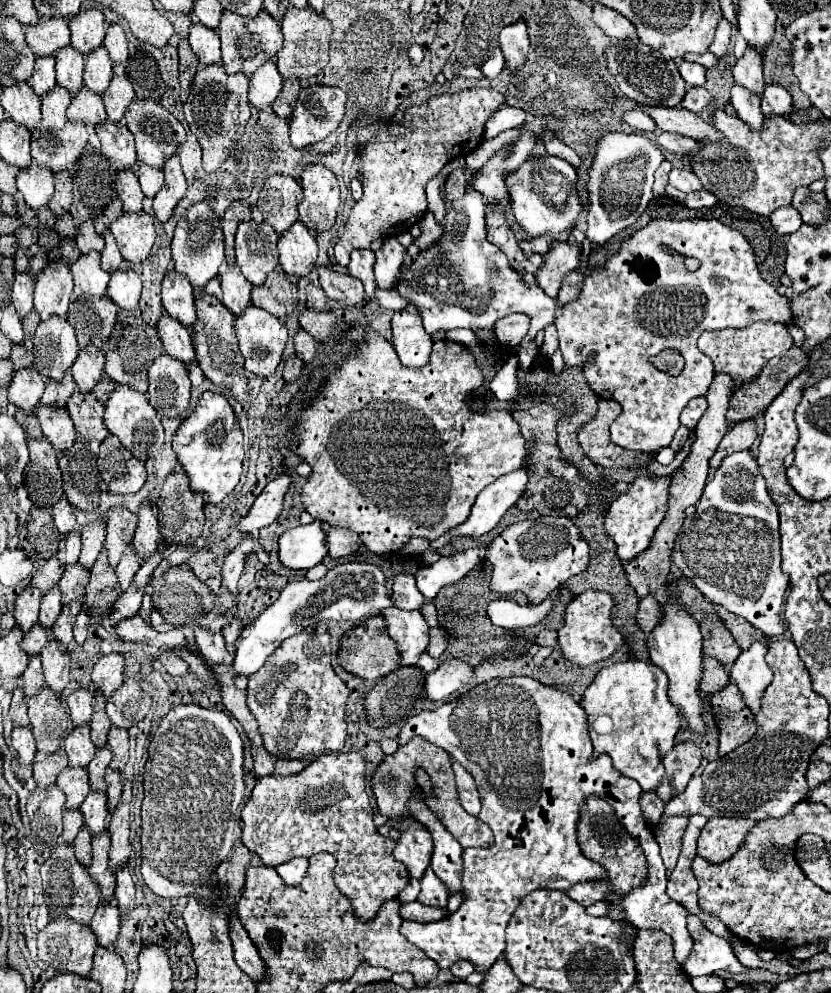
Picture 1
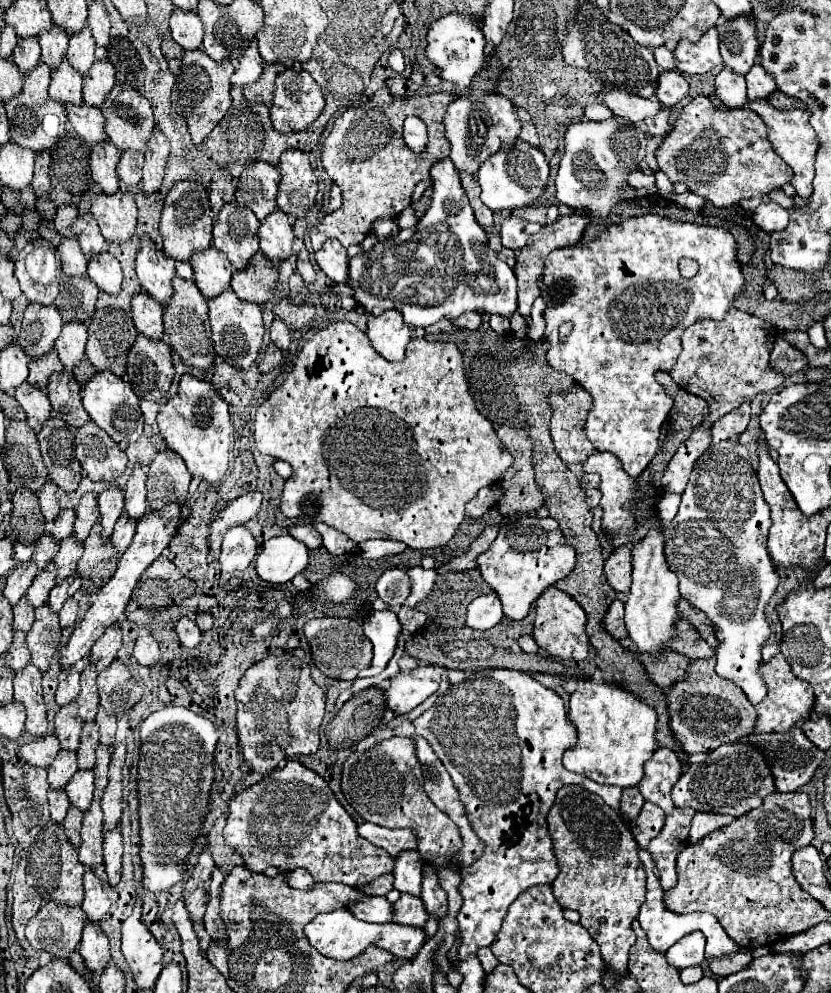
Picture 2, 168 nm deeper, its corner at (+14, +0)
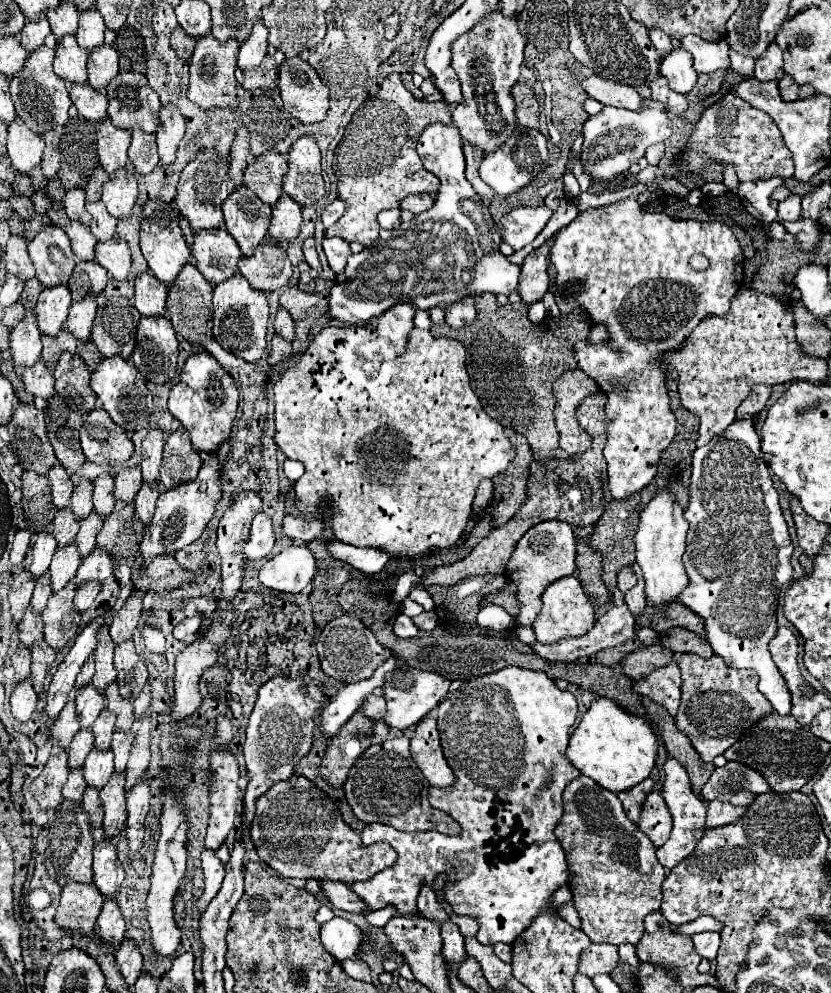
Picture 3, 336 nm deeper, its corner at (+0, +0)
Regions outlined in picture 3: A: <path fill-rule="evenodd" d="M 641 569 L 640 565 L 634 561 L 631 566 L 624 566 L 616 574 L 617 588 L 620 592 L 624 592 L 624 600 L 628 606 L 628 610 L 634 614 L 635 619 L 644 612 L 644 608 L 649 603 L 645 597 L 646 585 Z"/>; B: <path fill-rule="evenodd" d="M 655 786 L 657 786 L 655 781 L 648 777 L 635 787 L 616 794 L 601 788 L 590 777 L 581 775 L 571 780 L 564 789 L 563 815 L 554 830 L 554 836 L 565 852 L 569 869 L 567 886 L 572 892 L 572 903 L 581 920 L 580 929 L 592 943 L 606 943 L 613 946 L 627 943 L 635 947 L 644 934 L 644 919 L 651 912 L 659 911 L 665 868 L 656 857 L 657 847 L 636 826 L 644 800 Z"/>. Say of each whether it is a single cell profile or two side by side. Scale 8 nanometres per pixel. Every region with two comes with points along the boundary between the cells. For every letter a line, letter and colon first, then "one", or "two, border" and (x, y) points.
A: two, border (631, 566), (636, 582), (624, 593)
B: two, border (617, 794), (625, 815), (635, 823)

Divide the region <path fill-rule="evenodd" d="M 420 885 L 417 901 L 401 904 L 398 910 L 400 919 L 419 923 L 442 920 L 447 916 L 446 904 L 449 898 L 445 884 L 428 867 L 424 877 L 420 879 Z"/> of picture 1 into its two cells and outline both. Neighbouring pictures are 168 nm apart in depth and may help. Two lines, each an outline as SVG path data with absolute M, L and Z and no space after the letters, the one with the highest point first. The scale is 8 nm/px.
M427 868L424 877L420 879L420 885L421 890L417 897L419 904L425 904L425 906L438 909L446 909L449 898L448 892L445 891L445 884L434 874L432 868Z
M407 902L401 904L400 909L398 910L400 919L404 920L413 920L414 922L434 922L440 921L442 918L447 916L447 911L445 908L438 909L425 904L419 904L419 902Z

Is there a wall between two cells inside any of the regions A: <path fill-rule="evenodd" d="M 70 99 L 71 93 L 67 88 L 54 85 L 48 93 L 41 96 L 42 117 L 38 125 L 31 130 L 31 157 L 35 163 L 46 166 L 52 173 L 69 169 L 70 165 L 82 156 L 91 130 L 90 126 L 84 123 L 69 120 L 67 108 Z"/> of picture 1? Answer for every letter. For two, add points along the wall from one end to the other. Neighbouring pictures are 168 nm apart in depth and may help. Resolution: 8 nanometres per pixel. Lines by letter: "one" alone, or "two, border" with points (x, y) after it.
A: one

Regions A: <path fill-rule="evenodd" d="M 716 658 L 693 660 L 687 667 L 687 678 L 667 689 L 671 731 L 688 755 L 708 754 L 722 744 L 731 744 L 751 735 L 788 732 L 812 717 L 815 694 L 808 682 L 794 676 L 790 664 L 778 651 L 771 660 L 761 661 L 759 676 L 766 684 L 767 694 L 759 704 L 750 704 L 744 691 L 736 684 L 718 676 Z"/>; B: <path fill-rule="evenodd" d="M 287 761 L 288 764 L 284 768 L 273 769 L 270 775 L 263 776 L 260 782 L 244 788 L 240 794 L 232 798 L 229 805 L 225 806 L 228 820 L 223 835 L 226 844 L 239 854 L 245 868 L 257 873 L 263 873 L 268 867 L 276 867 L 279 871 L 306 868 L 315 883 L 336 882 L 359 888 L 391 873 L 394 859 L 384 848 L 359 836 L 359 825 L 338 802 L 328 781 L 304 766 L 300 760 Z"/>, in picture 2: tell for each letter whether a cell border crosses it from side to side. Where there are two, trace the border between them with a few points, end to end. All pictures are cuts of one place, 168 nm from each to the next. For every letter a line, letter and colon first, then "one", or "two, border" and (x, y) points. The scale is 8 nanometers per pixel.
A: two, border (755, 705), (756, 717), (750, 733)
B: one

